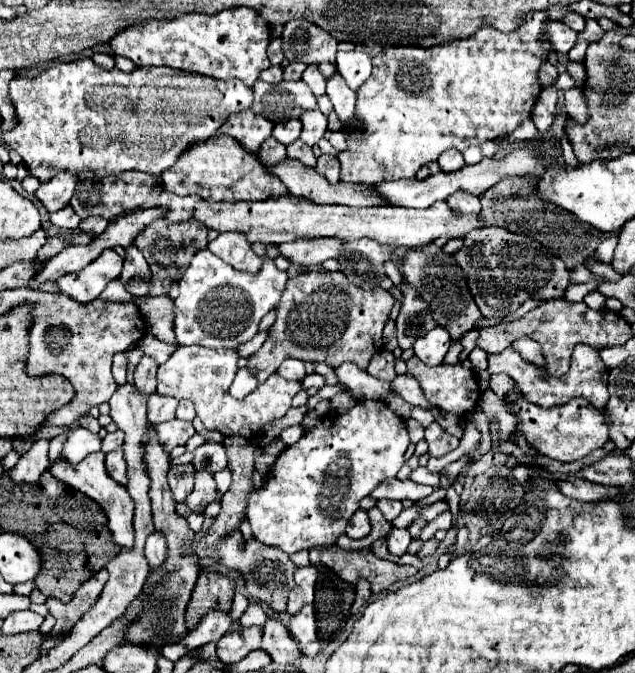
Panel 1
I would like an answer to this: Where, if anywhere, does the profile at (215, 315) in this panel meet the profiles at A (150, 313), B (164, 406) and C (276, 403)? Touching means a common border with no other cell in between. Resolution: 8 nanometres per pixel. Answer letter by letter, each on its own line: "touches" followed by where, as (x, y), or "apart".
A: touches (174, 321)
B: apart
C: touches (207, 346)

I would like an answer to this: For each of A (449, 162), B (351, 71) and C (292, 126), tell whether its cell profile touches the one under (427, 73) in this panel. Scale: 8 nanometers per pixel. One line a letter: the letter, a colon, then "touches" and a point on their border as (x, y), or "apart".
A: touches (446, 150)
B: touches (369, 76)
C: apart

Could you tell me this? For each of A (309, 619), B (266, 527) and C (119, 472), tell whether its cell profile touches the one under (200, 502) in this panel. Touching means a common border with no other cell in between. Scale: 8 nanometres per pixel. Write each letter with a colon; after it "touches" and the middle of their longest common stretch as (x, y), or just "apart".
A: apart
B: apart
C: apart

